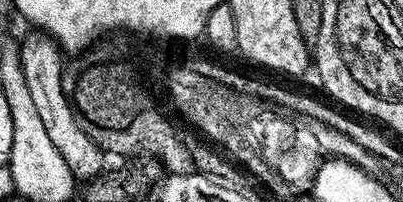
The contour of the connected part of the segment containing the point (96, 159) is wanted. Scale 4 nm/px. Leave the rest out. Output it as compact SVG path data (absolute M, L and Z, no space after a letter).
M45 34L34 35L38 36L30 36L26 41L21 41L20 51L24 66L24 80L36 110L40 110L40 118L44 121L44 131L48 133L48 138L52 138L52 146L60 150L60 158L68 162L75 178L82 182L95 179L103 171L101 168L104 153L95 140L88 138L88 134L80 126L64 83L64 64L62 68L60 61L50 60L49 48L52 48L50 37Z

